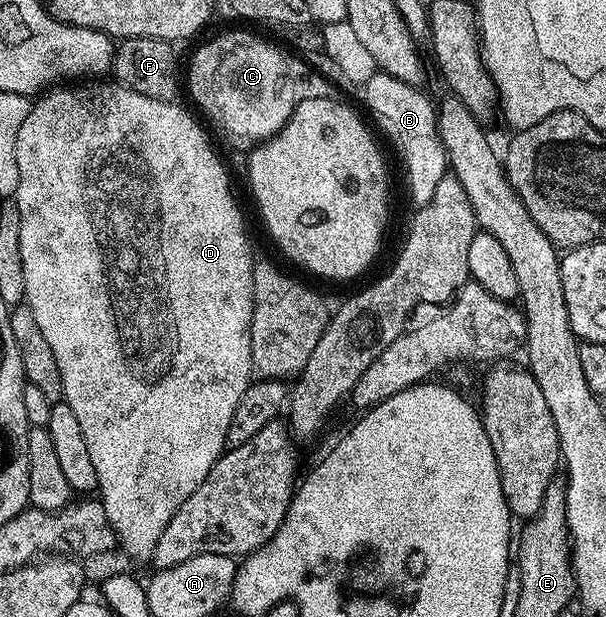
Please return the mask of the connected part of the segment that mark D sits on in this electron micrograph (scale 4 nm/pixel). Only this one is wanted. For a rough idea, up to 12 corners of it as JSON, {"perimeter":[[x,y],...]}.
{"perimeter":[[181,102],[16,137],[24,300],[149,560],[254,375],[256,256]]}

